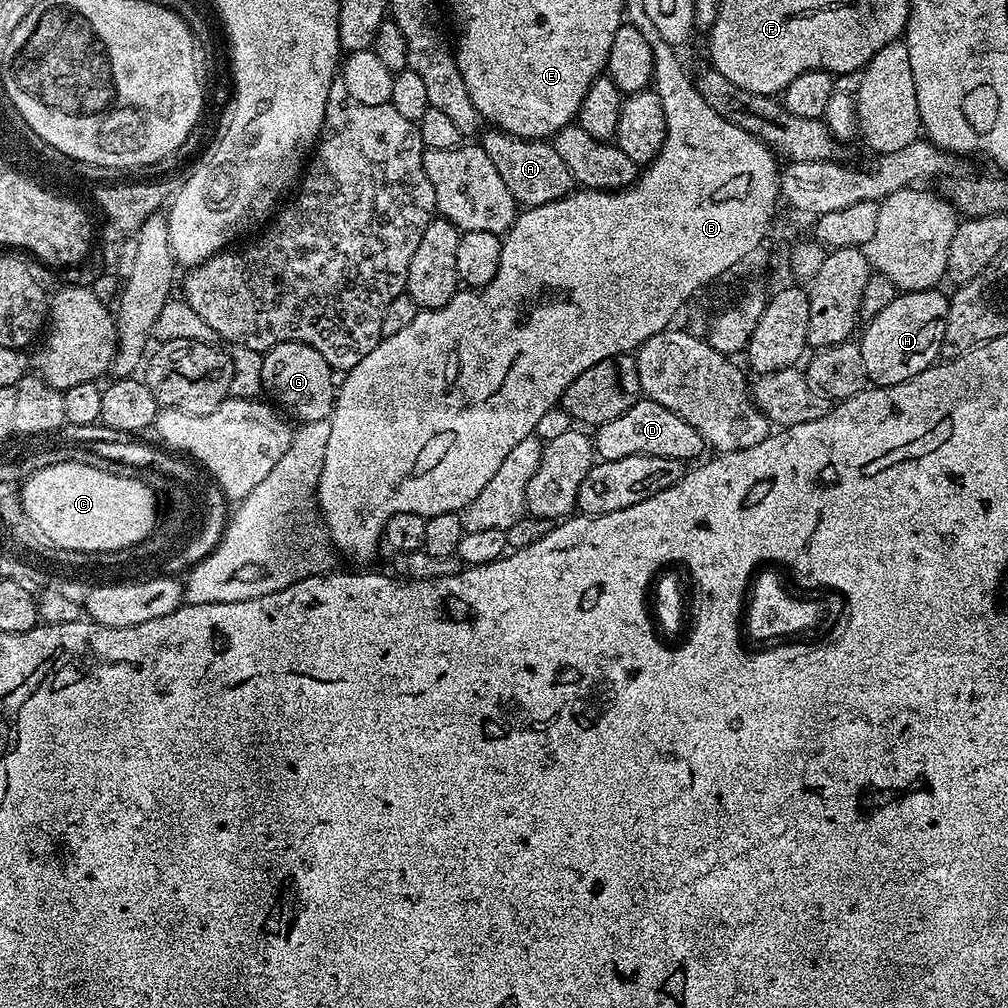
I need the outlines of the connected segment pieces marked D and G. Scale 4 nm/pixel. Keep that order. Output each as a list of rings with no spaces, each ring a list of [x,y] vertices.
[[[647,398],[637,400],[634,406],[630,406],[630,410],[626,410],[626,414],[618,414],[618,418],[599,425],[594,432],[594,447],[600,460],[657,456],[681,462],[696,462],[706,452],[702,434],[698,434],[690,422],[678,418],[678,414],[666,410],[666,406],[658,406],[658,402]]]
[[[279,343],[261,357],[262,374],[260,384],[263,393],[291,419],[299,423],[322,421],[331,417],[335,404],[336,382],[334,370],[321,352],[304,343]]]

